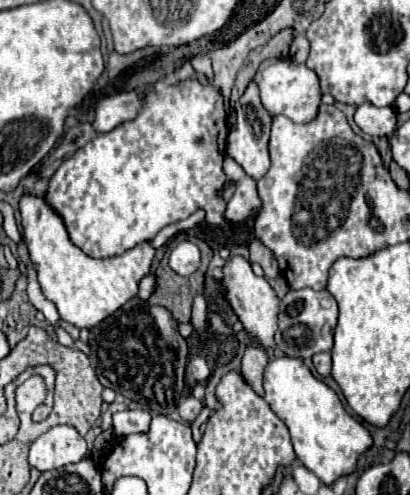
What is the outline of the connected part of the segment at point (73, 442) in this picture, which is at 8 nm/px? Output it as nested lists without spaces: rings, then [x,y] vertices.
[[[56,425],[30,445],[30,465],[38,471],[60,469],[88,455],[84,437],[70,425]]]

